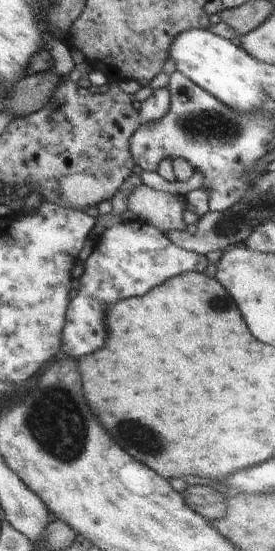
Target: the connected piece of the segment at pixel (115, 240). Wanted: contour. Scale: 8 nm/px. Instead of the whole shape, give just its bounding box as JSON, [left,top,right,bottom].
[61,221,208,359]

